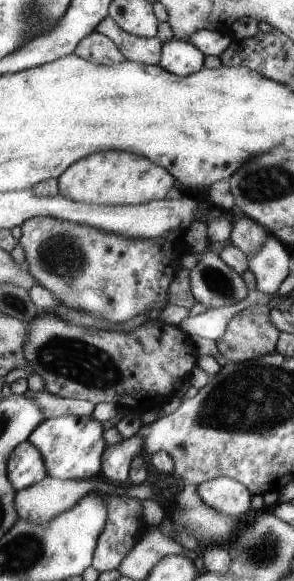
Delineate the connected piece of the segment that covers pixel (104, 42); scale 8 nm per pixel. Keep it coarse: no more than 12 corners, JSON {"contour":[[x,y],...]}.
{"contour":[[94,31],[72,53],[112,66],[125,60],[109,38]]}

